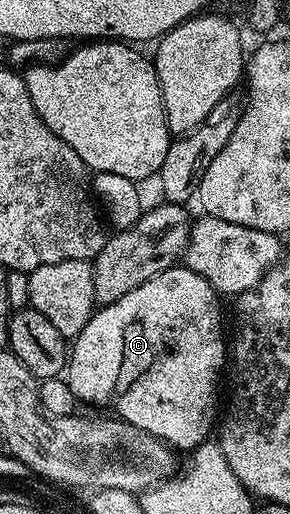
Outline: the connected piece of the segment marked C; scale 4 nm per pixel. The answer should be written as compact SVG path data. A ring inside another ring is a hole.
M177 263L134 291L126 291L122 299L99 306L70 345L66 380L77 402L113 409L119 420L161 438L173 450L195 451L209 440L208 432L213 432L218 421L216 376L226 365L226 329L224 333L219 300L216 289L202 275Z

